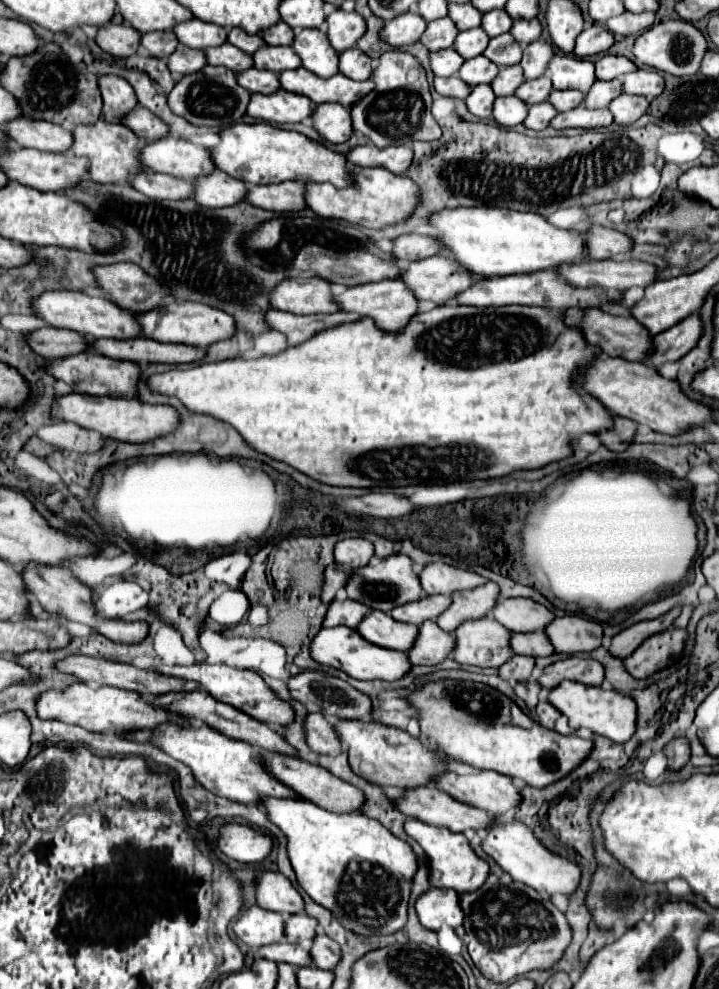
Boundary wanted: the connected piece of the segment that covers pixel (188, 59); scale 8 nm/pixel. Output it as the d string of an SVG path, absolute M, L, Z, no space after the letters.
M180 44L176 48L176 52L168 58L168 68L174 76L186 76L186 74L194 74L198 70L202 70L202 66L206 66L206 54L204 50L192 50L184 44Z

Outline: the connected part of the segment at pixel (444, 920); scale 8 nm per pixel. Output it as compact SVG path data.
M432 888L426 894L422 894L416 902L416 912L420 924L434 932L438 932L442 926L458 928L464 922L458 892L450 888Z

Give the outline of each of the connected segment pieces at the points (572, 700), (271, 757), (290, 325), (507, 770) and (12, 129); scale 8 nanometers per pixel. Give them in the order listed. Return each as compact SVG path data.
M562 682L554 690L550 690L548 700L552 706L556 706L566 718L568 726L572 730L588 728L590 732L598 736L606 736L618 744L628 742L636 730L636 702L628 696L622 696L616 690L602 690L594 686L586 686L580 682Z
M268 752L268 756L264 756L264 762L268 766L268 770L280 780L284 782L286 786L290 786L292 790L296 790L298 794L302 794L302 798L330 810L330 812L336 812L336 814L354 814L354 812L360 812L362 810L362 792L348 784L348 782L342 782L340 778L336 778L334 774L330 774L326 768L322 766L314 766L310 762L302 762L300 758L290 758L290 756L282 756L282 754L272 754Z
M270 310L266 314L266 320L270 328L282 332L288 336L290 346L302 344L306 338L314 336L318 330L328 330L334 326L340 326L342 322L354 322L362 320L362 314L350 314L350 312L336 312L336 314L314 314L314 316L296 316L290 312Z
M428 682L410 696L410 704L420 710L418 722L422 726L422 736L428 738L442 754L474 768L494 770L498 774L524 780L534 788L558 782L558 778L570 774L578 762L584 762L586 754L594 748L592 740L562 736L542 728L508 696L478 682Z
M18 118L8 122L4 130L14 142L18 142L18 146L42 152L66 152L72 144L72 132L52 122Z

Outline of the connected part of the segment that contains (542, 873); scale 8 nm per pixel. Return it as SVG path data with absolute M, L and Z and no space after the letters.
M498 822L488 832L488 838L482 842L482 846L516 882L524 882L526 886L530 886L538 892L542 890L548 896L554 896L554 894L570 896L578 888L578 882L580 882L578 864L574 864L568 858L562 858L560 854L554 854L552 850L542 846L542 842L538 842L538 838L534 838L534 832L520 822L514 822L514 824Z

